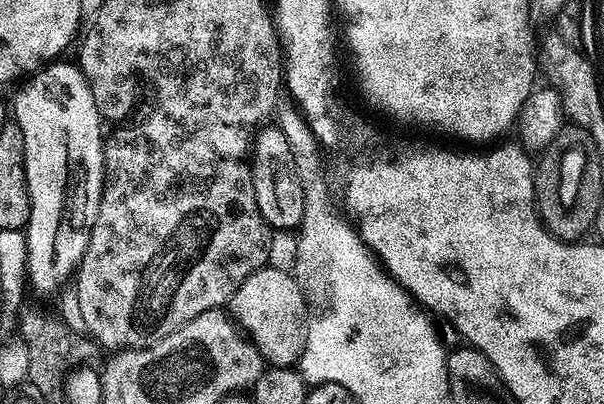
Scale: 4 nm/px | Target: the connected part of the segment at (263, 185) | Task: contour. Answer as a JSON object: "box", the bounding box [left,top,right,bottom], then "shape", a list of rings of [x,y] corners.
{"box":[249,125,304,231],"shape":[[[263,125],[255,133],[249,164],[256,204],[267,227],[293,231],[304,216],[304,188],[300,188],[300,175],[296,173],[296,163],[292,161],[292,148],[288,148],[288,140],[284,140],[284,132],[277,125]]]}

